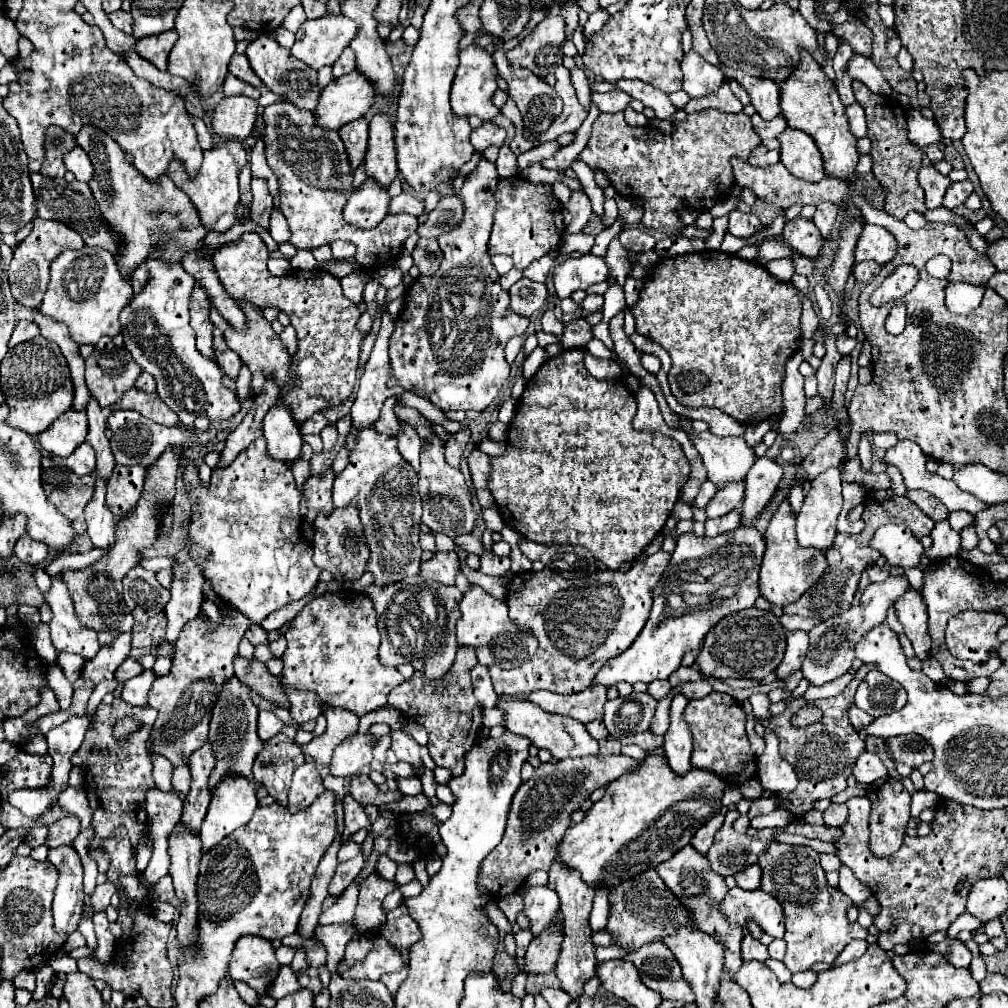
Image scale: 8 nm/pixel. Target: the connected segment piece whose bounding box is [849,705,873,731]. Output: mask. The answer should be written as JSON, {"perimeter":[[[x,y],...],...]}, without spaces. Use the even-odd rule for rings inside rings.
{"perimeter":[[[855,705],[851,707],[849,717],[851,717],[851,723],[855,725],[855,729],[857,729],[857,731],[865,729],[865,725],[869,725],[869,721],[873,721],[873,717],[869,717],[869,713],[861,711],[861,709],[859,709],[859,707],[855,707]]]}

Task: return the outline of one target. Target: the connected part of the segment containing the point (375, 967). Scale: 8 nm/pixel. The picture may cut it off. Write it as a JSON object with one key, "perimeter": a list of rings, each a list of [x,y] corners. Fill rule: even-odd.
{"perimeter":[[[377,937],[375,947],[367,955],[367,959],[357,963],[349,971],[345,971],[343,977],[345,979],[373,979],[375,981],[383,973],[399,971],[401,965],[403,965],[403,959],[401,959],[399,951],[393,945],[389,945],[383,937]]]}

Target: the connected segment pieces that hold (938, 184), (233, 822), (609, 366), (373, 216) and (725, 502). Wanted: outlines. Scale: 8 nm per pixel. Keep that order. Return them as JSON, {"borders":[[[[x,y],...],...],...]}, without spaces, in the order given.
{"borders":[[[[931,163],[921,167],[919,169],[919,185],[923,187],[925,191],[925,205],[929,209],[933,207],[941,207],[941,201],[943,201],[943,195],[947,191],[947,187],[951,185],[951,181],[941,175]]],[[[225,777],[225,781],[221,781],[221,785],[217,785],[217,789],[213,789],[213,799],[209,805],[209,811],[205,815],[205,821],[201,825],[199,837],[203,841],[203,851],[209,851],[211,847],[215,847],[223,837],[231,835],[237,827],[245,825],[251,817],[253,811],[257,807],[257,789],[261,785],[257,785],[257,781],[249,779],[245,781],[245,777]]],[[[583,349],[583,353],[585,353],[585,367],[593,377],[597,377],[597,379],[617,379],[617,377],[623,375],[621,367],[615,361],[595,359],[587,349]]],[[[367,177],[361,183],[361,187],[355,189],[353,195],[349,197],[349,201],[343,209],[343,217],[353,227],[373,229],[387,215],[389,201],[391,201],[389,191],[381,189],[381,185],[377,185],[377,181],[373,181],[373,177]]],[[[745,481],[727,483],[709,501],[709,505],[707,505],[707,517],[715,519],[715,517],[721,517],[721,515],[733,511],[743,501],[743,495],[745,495]]]]}

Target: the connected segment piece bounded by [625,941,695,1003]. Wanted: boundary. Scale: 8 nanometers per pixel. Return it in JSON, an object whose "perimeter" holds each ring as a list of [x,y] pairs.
{"perimeter":[[[647,943],[625,959],[637,967],[641,981],[649,989],[659,991],[663,999],[685,1003],[691,1003],[695,999],[691,985],[683,979],[679,961],[675,961],[671,949],[665,943]]]}

